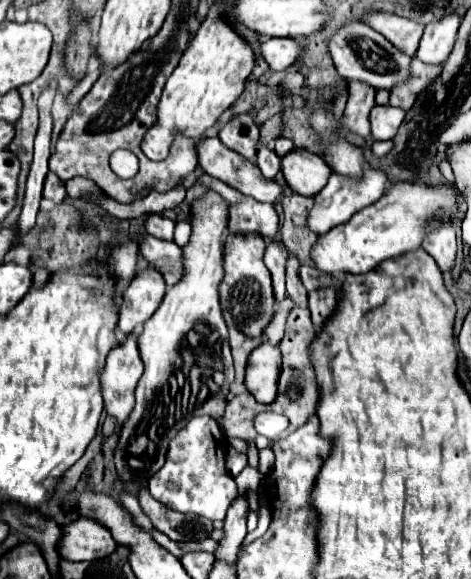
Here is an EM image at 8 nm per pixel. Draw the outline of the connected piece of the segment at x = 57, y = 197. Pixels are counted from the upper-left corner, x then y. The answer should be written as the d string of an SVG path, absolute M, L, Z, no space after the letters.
M50 172L50 174L46 176L44 196L50 198L54 204L62 204L64 198L66 198L66 186L64 186L64 182L62 182L54 172Z

